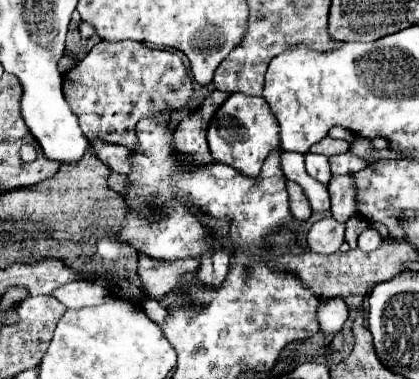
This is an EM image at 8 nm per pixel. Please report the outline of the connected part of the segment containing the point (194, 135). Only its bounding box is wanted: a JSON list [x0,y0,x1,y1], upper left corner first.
[175,91,227,163]

